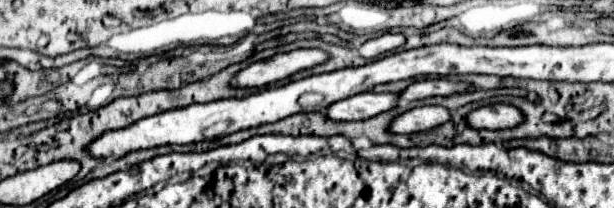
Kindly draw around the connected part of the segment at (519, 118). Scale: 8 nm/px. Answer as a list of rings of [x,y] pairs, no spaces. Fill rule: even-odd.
[[[495,104],[495,106],[483,106],[469,114],[467,122],[469,126],[481,130],[503,130],[503,128],[515,128],[525,120],[523,112],[511,104]]]

